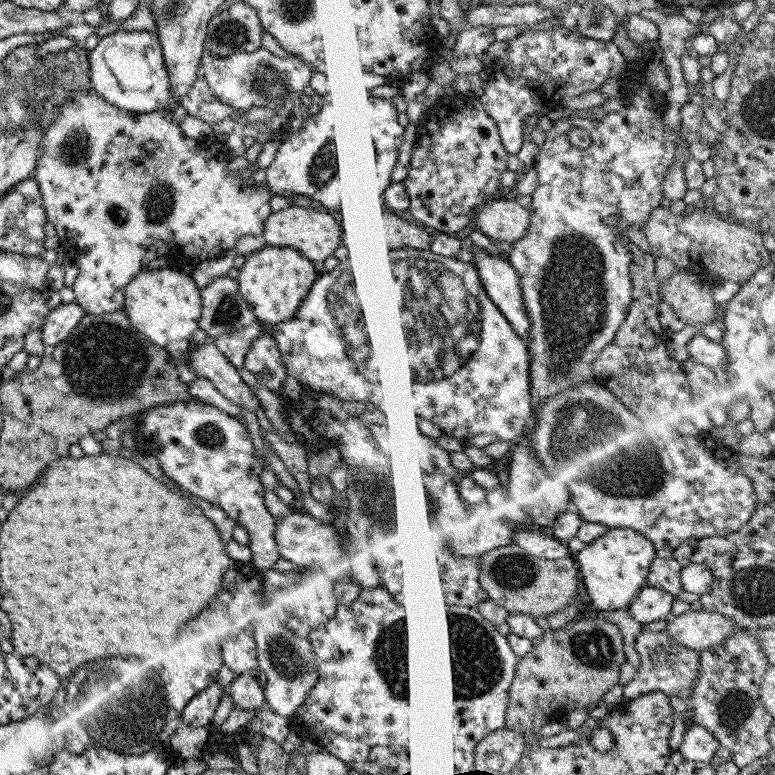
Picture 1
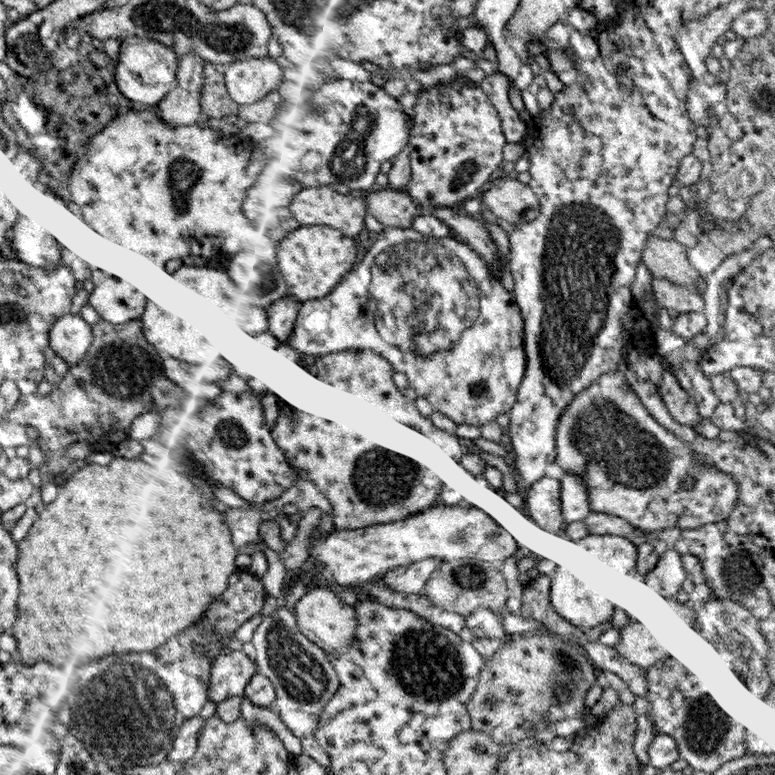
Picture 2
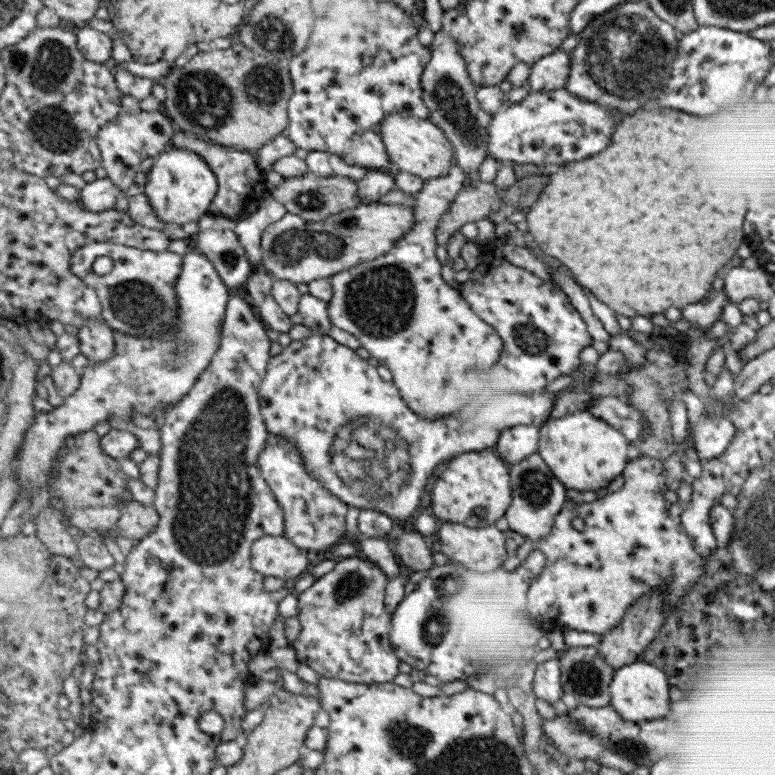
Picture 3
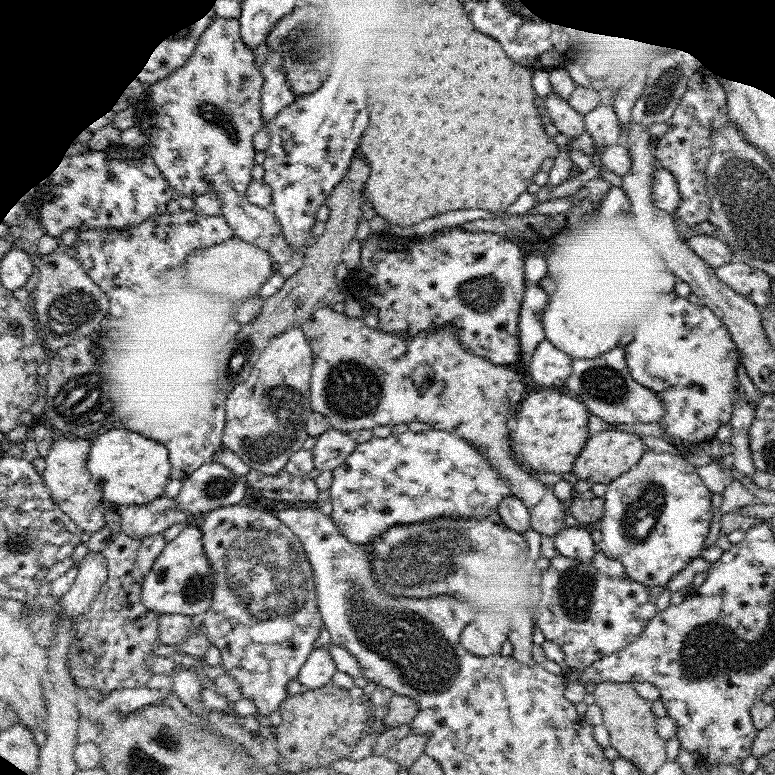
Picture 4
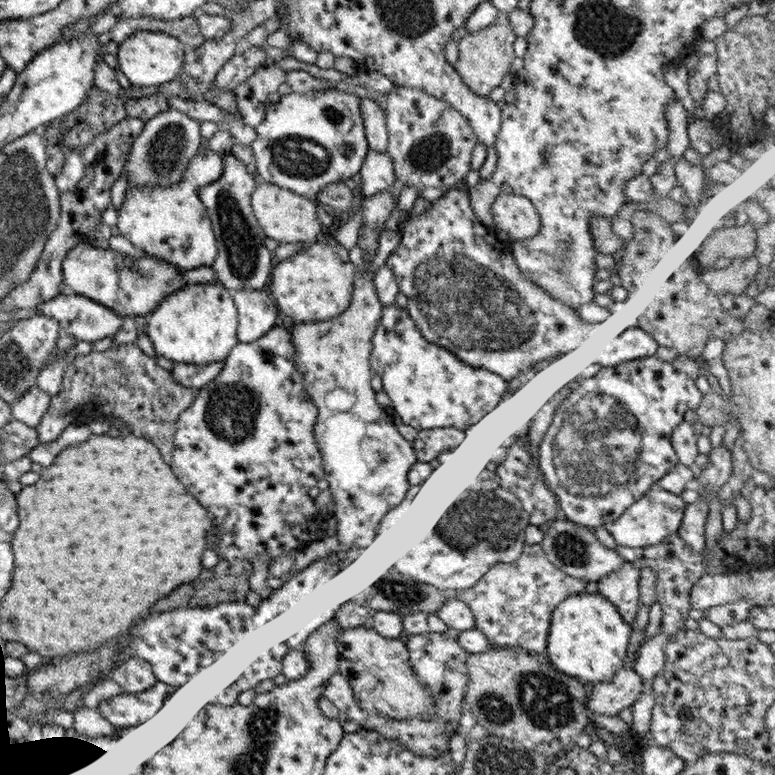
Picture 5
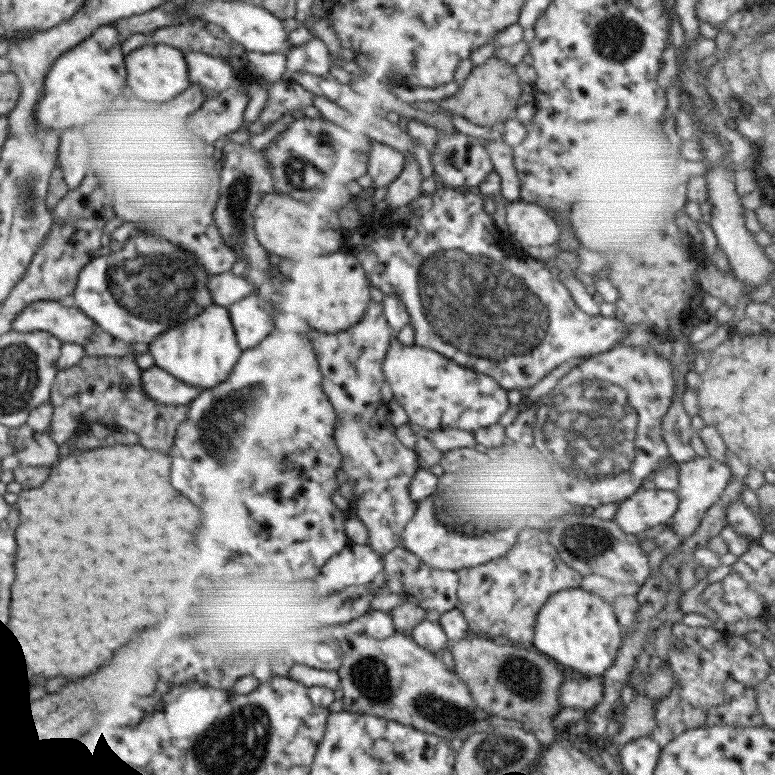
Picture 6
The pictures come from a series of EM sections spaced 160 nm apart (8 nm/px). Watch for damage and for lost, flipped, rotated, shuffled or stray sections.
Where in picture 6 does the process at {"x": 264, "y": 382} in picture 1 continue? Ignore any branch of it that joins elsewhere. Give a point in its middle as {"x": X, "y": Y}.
{"x": 251, "y": 317}

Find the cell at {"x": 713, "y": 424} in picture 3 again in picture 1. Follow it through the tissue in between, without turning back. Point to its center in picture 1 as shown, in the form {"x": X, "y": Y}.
{"x": 57, "y": 325}

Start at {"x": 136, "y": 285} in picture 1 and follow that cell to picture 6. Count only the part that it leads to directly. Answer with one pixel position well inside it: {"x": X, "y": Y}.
{"x": 201, "y": 351}

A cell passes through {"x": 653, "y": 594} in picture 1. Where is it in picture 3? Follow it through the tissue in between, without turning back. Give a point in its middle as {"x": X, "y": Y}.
{"x": 101, "y": 194}

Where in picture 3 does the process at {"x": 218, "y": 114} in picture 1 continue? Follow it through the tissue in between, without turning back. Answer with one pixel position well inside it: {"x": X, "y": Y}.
{"x": 586, "y": 677}

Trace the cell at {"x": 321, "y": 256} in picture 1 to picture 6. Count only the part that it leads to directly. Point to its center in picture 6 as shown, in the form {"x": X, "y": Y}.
{"x": 283, "y": 226}

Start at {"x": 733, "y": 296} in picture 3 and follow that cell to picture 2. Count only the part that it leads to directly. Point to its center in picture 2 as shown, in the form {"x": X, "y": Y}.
{"x": 7, "y": 494}

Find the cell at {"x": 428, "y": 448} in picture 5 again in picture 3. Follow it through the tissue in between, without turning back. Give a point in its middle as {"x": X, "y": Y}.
{"x": 316, "y": 316}

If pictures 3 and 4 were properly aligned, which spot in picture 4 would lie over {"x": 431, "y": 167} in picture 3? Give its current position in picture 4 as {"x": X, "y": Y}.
{"x": 275, "y": 267}

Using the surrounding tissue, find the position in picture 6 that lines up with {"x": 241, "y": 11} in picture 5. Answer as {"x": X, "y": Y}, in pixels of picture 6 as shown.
{"x": 249, "y": 28}

